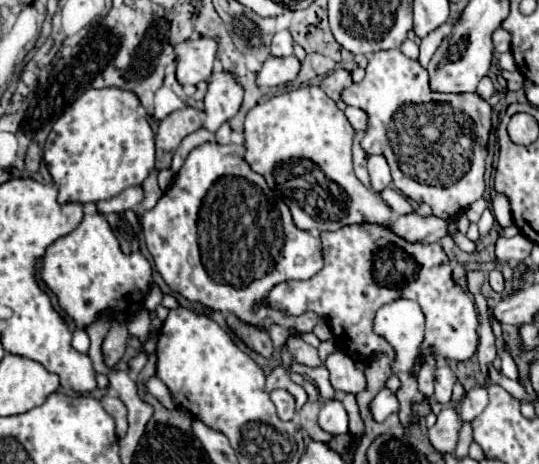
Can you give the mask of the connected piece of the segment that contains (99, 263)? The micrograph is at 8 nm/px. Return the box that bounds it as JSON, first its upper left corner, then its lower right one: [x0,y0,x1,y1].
[42,203,152,329]

